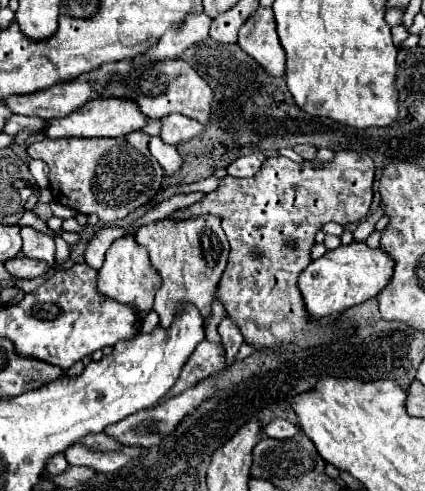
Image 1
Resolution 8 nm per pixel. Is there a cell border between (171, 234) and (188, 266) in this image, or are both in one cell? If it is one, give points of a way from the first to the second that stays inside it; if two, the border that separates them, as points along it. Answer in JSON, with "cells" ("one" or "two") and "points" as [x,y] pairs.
{"cells":"one","points":[[189,251]]}

